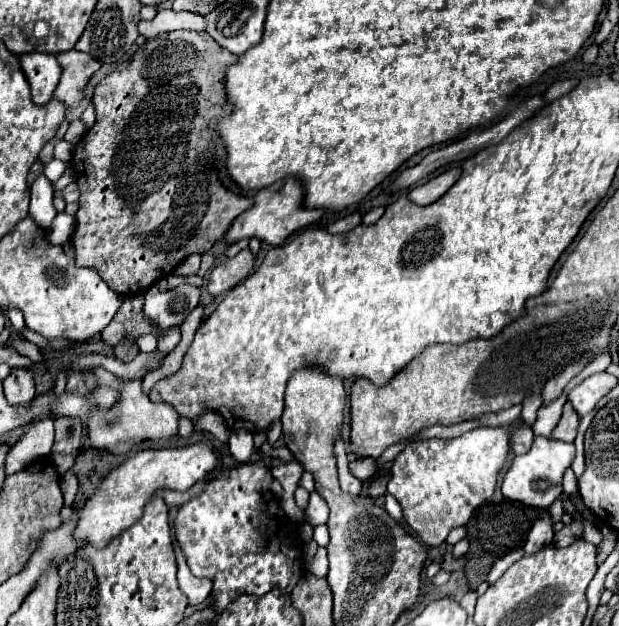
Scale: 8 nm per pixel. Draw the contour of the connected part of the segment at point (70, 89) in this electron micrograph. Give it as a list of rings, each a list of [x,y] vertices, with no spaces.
[[[76,49],[58,53],[56,59],[62,67],[62,79],[54,91],[54,99],[64,103],[66,109],[74,109],[84,99],[84,89],[92,75],[100,69],[100,63],[90,55],[78,53]]]

